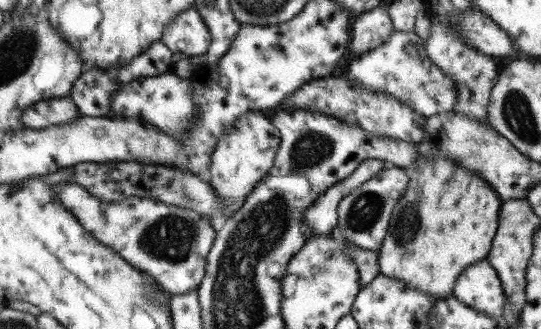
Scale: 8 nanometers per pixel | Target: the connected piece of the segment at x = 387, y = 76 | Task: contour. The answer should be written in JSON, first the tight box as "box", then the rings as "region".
{"box":[344,31,458,117],"region":[[[394,31],[380,46],[360,55],[344,72],[364,89],[392,95],[425,117],[454,111],[458,89],[454,79],[428,58],[424,42],[414,31]]]}

